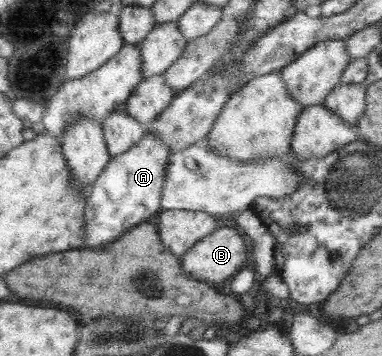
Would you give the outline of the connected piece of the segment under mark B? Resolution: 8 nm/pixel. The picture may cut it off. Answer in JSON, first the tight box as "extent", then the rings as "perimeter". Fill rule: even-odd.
{"extent":[182,226,249,283],"perimeter":[[[220,226],[212,235],[206,236],[201,243],[197,244],[192,251],[182,256],[185,273],[198,280],[209,283],[222,283],[235,277],[243,270],[243,264],[249,258],[249,246],[245,236],[235,228]]]}

